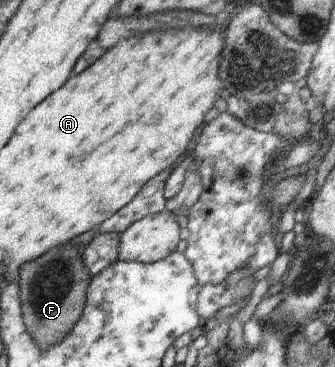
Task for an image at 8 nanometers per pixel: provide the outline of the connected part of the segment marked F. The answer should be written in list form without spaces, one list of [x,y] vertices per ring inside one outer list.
[[[74,238],[58,244],[18,270],[23,323],[40,349],[50,348],[52,344],[64,340],[64,336],[80,320],[86,306],[85,298],[91,276],[84,268],[84,248],[77,241]]]

